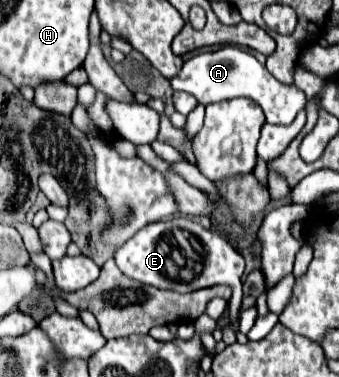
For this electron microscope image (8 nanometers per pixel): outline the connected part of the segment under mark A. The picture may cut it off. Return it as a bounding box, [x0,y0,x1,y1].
[170,45,306,125]

